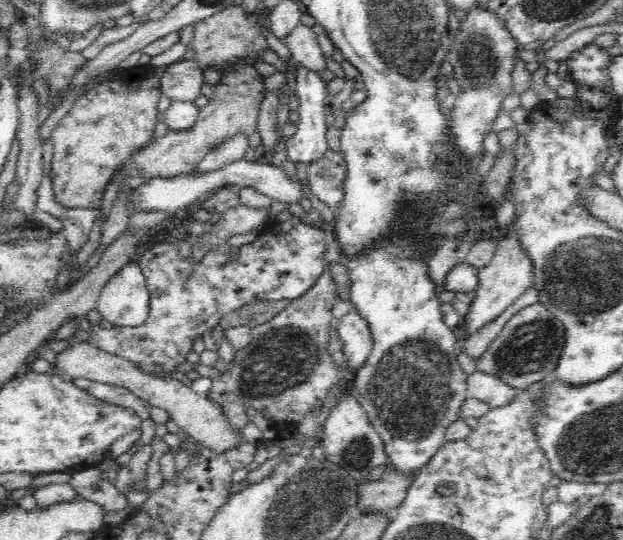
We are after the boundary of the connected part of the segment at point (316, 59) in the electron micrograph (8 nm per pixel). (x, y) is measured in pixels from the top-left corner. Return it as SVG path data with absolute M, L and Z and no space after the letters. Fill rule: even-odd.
M298 23L285 39L291 51L292 61L301 63L310 71L322 73L326 69L326 58L318 44L317 35L308 25Z

